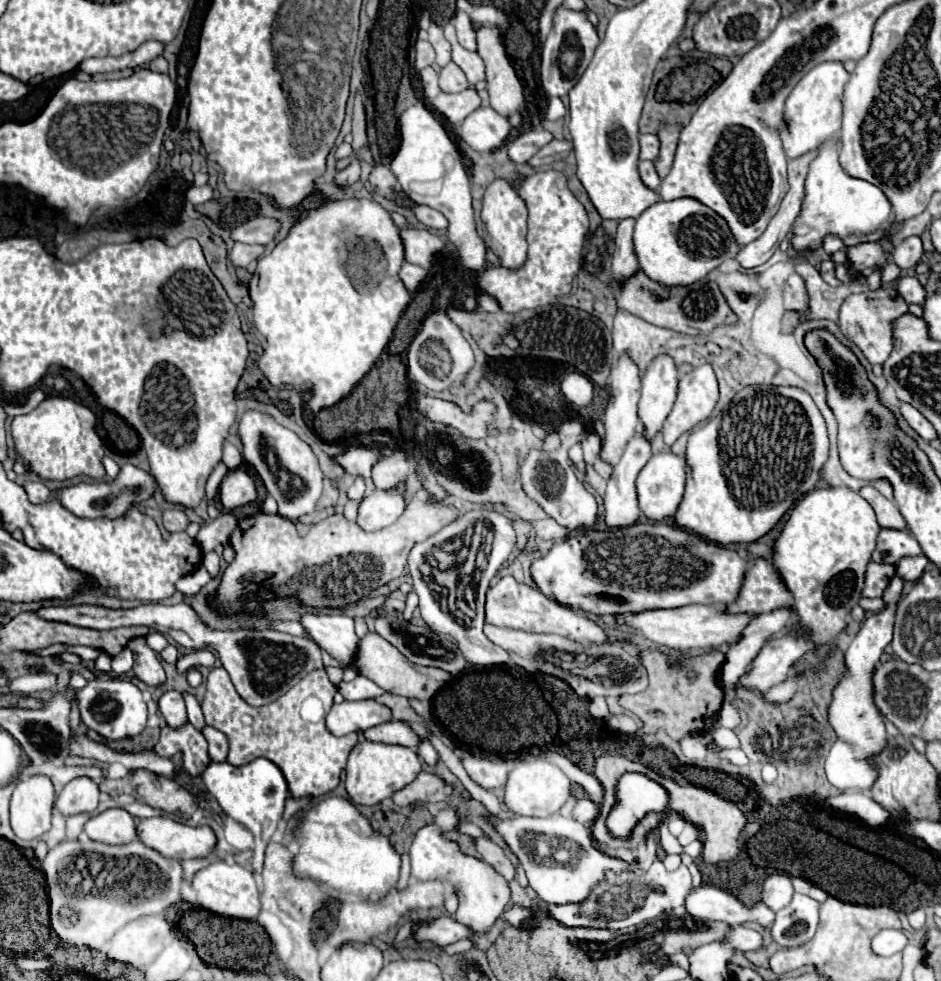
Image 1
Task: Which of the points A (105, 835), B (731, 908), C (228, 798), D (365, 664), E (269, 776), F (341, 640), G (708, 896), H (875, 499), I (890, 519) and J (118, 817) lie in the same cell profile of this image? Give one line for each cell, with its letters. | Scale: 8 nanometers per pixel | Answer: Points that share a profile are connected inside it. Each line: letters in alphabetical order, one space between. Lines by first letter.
A J
B G
C E
D
F
H I

